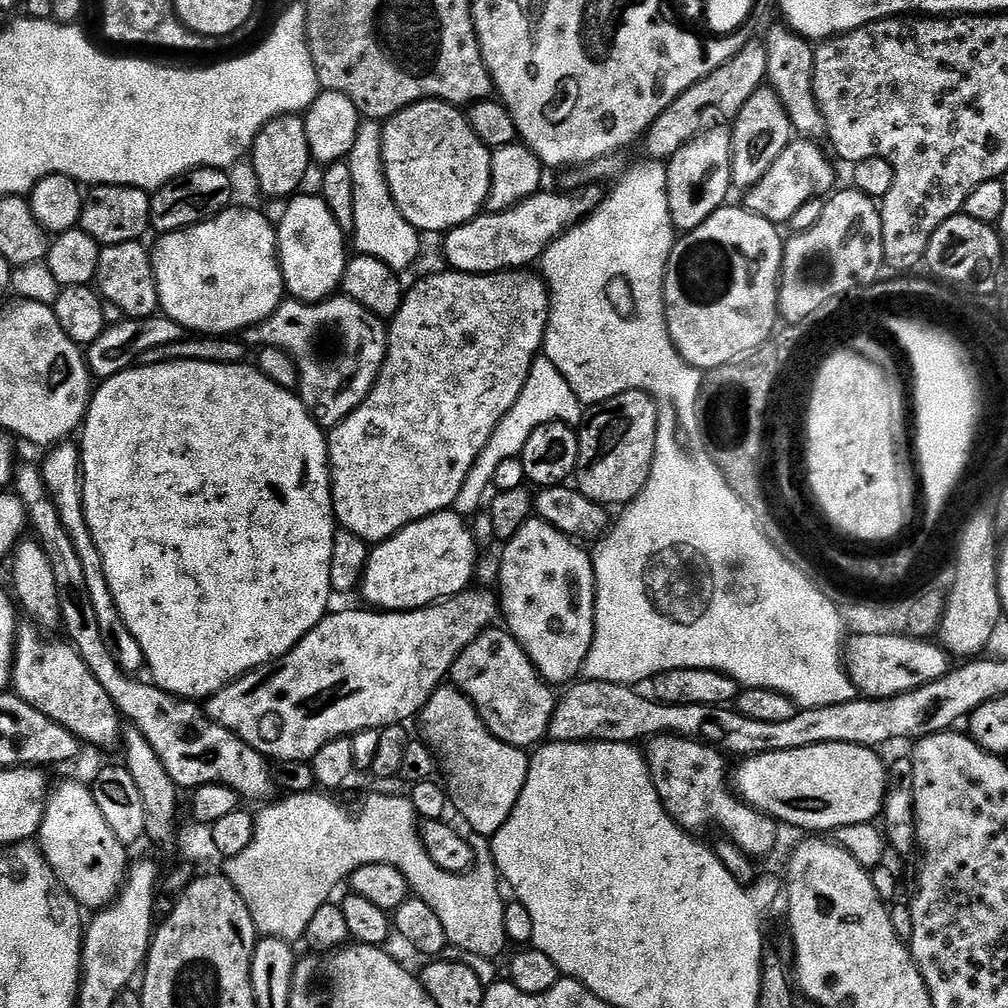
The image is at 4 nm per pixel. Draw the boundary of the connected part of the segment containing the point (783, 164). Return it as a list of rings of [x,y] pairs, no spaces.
[[[793,139],[792,143],[786,146],[786,150],[778,154],[778,158],[770,166],[768,173],[760,179],[760,183],[747,193],[747,207],[771,224],[784,226],[790,218],[794,218],[794,213],[801,206],[806,206],[806,202],[827,197],[833,191],[832,183],[836,178],[832,174],[831,164],[816,147],[818,146],[811,141]]]

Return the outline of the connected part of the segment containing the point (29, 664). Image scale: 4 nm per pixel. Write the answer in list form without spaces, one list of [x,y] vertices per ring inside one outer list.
[[[36,622],[21,623],[16,629],[11,687],[42,714],[69,730],[87,744],[112,744],[121,739],[122,717],[104,687],[94,678],[71,643],[51,640]]]

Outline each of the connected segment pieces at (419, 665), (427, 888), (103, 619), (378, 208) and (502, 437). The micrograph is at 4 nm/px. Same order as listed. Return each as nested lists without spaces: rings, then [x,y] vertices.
[[[476,586],[471,590],[459,592],[457,596],[450,596],[446,600],[428,604],[424,608],[413,608],[406,612],[367,611],[368,612],[333,611],[331,614],[325,616],[323,620],[318,622],[318,626],[314,626],[314,630],[307,632],[282,659],[273,660],[271,664],[263,664],[253,672],[247,672],[245,676],[240,677],[239,680],[228,684],[217,696],[211,697],[206,704],[207,715],[211,716],[216,723],[221,724],[226,730],[235,732],[238,738],[245,740],[251,748],[258,750],[265,758],[271,758],[276,762],[281,760],[311,761],[331,740],[347,737],[349,734],[355,734],[367,728],[389,728],[392,724],[404,724],[408,722],[411,716],[412,719],[419,717],[420,711],[424,709],[429,698],[436,693],[436,689],[441,687],[441,685],[449,679],[456,659],[459,658],[483,632],[488,631],[489,628],[497,623],[502,609],[498,603],[498,596],[495,591],[489,590],[484,586]]]
[[[309,790],[306,792],[298,792],[295,794],[285,795],[285,800],[280,800],[277,804],[272,804],[269,808],[264,808],[254,820],[254,831],[252,833],[252,841],[250,846],[246,846],[246,850],[242,850],[242,854],[237,856],[229,856],[223,861],[223,875],[228,877],[228,881],[236,887],[238,894],[243,898],[244,903],[248,905],[250,910],[250,918],[254,922],[257,933],[261,937],[273,936],[279,940],[287,940],[296,942],[296,939],[307,937],[308,927],[310,926],[310,918],[314,918],[314,914],[318,914],[318,910],[323,904],[329,903],[333,899],[332,891],[339,886],[340,883],[347,881],[351,877],[354,870],[358,870],[362,866],[370,866],[371,864],[389,864],[398,870],[402,870],[402,874],[406,878],[411,895],[417,900],[426,902],[426,906],[430,906],[430,910],[434,910],[434,914],[438,914],[438,922],[442,922],[442,930],[446,930],[446,938],[449,945],[454,949],[461,948],[464,952],[469,952],[472,956],[500,956],[504,952],[504,947],[509,947],[510,941],[506,934],[506,926],[504,925],[504,905],[505,897],[500,897],[501,881],[498,879],[496,865],[493,861],[491,851],[484,850],[479,853],[478,867],[475,870],[469,870],[463,874],[459,872],[447,872],[442,870],[434,862],[434,858],[428,853],[428,847],[424,845],[422,835],[422,824],[418,819],[411,799],[407,795],[404,796],[368,796],[364,800],[364,805],[357,810],[356,813],[347,812],[342,805],[336,800],[331,800],[332,796],[322,794],[319,791]]]
[[[61,442],[51,449],[52,452],[42,463],[44,481],[52,501],[58,506],[62,514],[62,526],[70,534],[74,542],[74,550],[78,550],[78,558],[82,558],[82,570],[86,570],[86,586],[90,590],[90,599],[94,601],[94,611],[98,614],[98,626],[102,626],[102,642],[106,642],[106,650],[118,662],[118,666],[125,674],[136,674],[139,668],[145,667],[142,646],[138,646],[138,638],[130,634],[118,606],[114,602],[114,594],[110,594],[110,586],[106,582],[106,570],[102,562],[102,554],[91,536],[91,528],[86,522],[84,513],[84,486],[82,483],[82,469],[80,466],[80,449],[75,443]]]
[[[384,164],[378,168],[368,168],[368,184],[354,184],[354,224],[352,239],[359,255],[378,258],[383,264],[390,265],[395,272],[408,269],[420,256],[422,239],[419,229],[406,222],[398,210],[388,179],[385,177]]]
[[[542,354],[537,356],[526,378],[526,386],[522,386],[522,394],[518,394],[518,402],[514,402],[514,406],[504,415],[502,422],[498,422],[490,442],[484,447],[482,454],[476,460],[476,465],[470,470],[456,499],[454,511],[465,518],[472,518],[481,511],[493,487],[492,479],[498,466],[507,459],[519,457],[534,430],[544,423],[554,422],[576,426],[585,419],[585,416],[586,412],[580,399],[576,397],[574,390],[570,390],[570,382],[566,382],[566,378],[558,374],[558,366],[554,366],[554,362],[550,362]]]

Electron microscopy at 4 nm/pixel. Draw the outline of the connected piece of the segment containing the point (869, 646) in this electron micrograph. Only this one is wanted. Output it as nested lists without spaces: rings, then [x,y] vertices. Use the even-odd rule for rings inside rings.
[[[908,634],[884,637],[853,635],[846,644],[848,677],[865,697],[873,700],[889,700],[892,696],[901,696],[941,680],[950,671],[950,656],[939,643],[931,644],[930,641]]]

